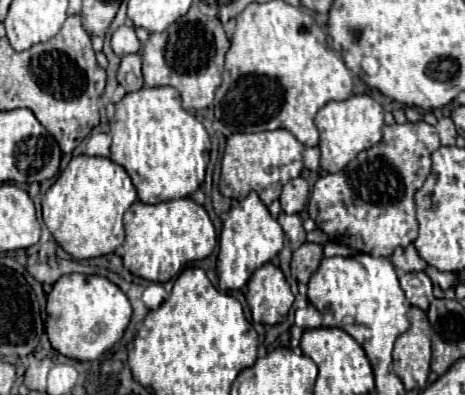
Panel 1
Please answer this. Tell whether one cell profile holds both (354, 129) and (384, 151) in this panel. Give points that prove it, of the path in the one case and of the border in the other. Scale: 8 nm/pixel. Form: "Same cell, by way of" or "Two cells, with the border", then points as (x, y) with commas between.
Two cells, with the border (321, 173), (337, 173), (345, 170), (346, 165), (353, 161), (360, 151), (372, 148), (372, 145), (376, 145), (376, 143), (382, 140), (385, 125)

